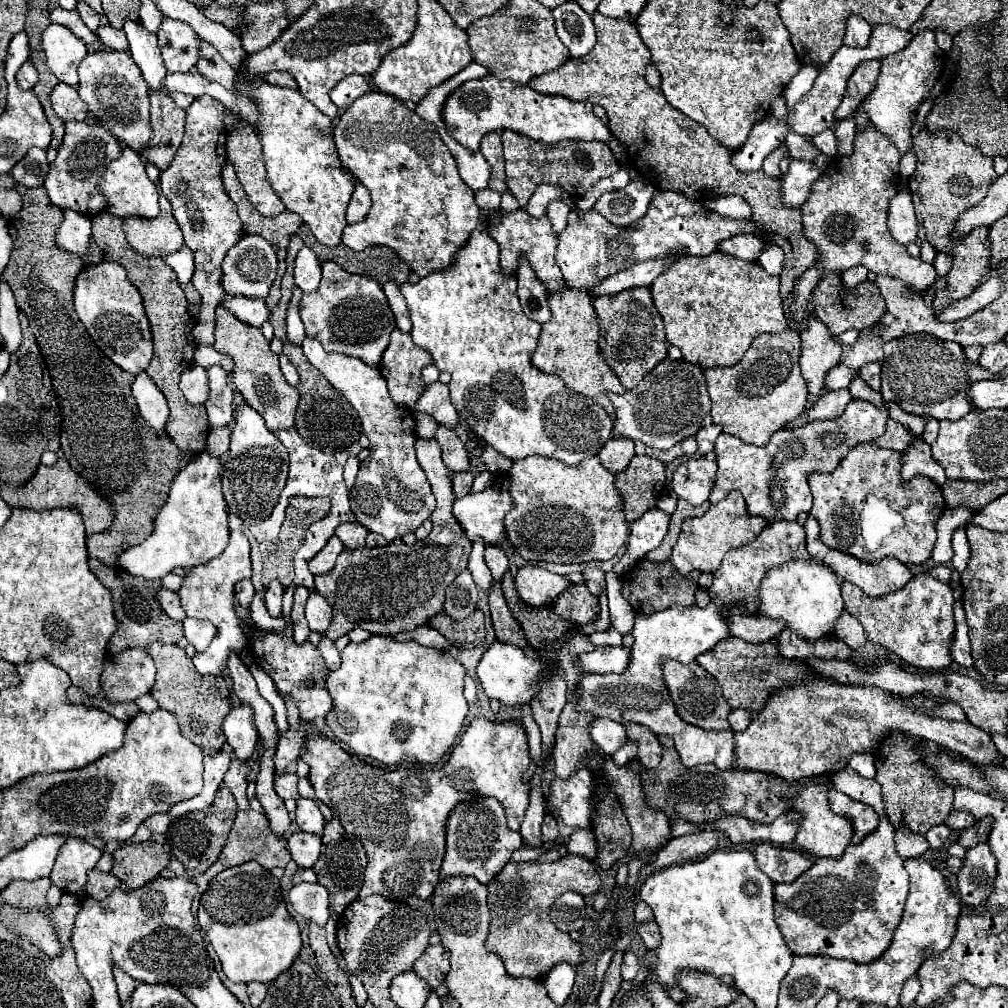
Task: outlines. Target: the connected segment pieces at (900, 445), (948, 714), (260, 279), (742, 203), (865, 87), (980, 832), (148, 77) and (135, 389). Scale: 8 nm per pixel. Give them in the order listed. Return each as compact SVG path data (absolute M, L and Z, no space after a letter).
M888 419L888 427L886 427L886 433L882 437L878 437L876 441L872 441L874 445L878 447L886 447L886 449L894 449L894 451L902 451L906 449L906 445L910 445L910 441L914 441L916 437L912 433L908 433L908 429L894 421L894 419Z
M948 701L948 703L940 705L940 707L938 707L938 711L934 711L934 715L936 715L936 717L942 717L942 719L954 719L954 721L968 723L966 713L958 707L958 703L952 703L952 701Z
M244 235L240 239L240 243L234 249L230 249L222 261L222 289L228 295L264 299L274 281L276 267L278 267L278 259L276 259L272 245L266 239L262 239L260 235Z
M728 195L728 197L708 199L704 205L706 205L708 211L720 213L720 215L732 217L732 219L748 219L752 215L750 203L746 203L746 199L742 199L740 195Z
M878 59L864 61L864 63L860 63L860 67L856 67L852 77L848 79L848 87L846 87L844 99L838 105L838 109L834 111L834 117L838 121L848 119L848 117L854 115L858 105L874 91L878 75L880 75L880 61Z
M984 817L984 819L976 821L972 827L964 829L958 837L958 843L964 845L966 849L972 849L978 843L986 843L988 835L990 835L990 823L988 823L988 817Z
M136 21L126 23L124 33L126 33L128 43L130 43L130 55L132 55L134 63L140 67L144 81L148 83L148 87L152 91L162 91L164 89L162 81L166 77L166 67L164 67L162 57L160 57L156 35L146 31Z
M140 373L132 383L132 395L136 397L140 415L152 429L156 429L157 435L161 435L169 417L169 408L163 393L160 393L160 389L146 373Z

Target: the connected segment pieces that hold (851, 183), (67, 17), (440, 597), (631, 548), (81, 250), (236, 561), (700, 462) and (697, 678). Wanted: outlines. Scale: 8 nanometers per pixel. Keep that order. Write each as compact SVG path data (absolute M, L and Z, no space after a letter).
M872 125L858 133L854 139L852 157L840 157L836 163L830 163L822 173L818 183L814 183L814 191L810 199L800 207L804 237L816 245L818 263L808 267L796 281L792 289L792 297L788 303L790 319L800 327L800 369L802 377L808 385L810 395L822 393L822 379L826 371L840 363L842 345L832 337L826 325L816 319L814 313L808 313L808 303L812 299L814 289L818 287L822 275L842 273L854 265L866 265L868 271L876 275L900 277L906 285L918 293L924 293L930 283L936 279L936 271L930 263L924 263L920 257L908 255L906 247L896 243L886 227L886 211L888 201L896 195L898 183L894 169L898 169L900 153L898 149Z
M56 7L54 11L50 11L50 19L52 19L52 23L58 23L58 25L68 27L76 37L80 37L86 43L86 47L92 47L96 51L106 49L106 45L102 45L102 41L98 39L98 35L94 35L94 31L90 31L84 25L84 21L78 15L78 11L66 11L62 7Z
M418 437L416 455L422 469L426 471L426 477L432 485L432 493L438 503L432 517L434 521L432 533L426 539L418 541L416 545L406 545L402 539L396 539L386 547L368 549L364 547L368 529L356 521L342 523L338 525L336 535L312 559L312 575L318 575L314 577L316 591L332 607L332 623L326 629L326 637L332 641L346 635L354 627L368 629L376 635L396 635L400 631L426 625L430 617L442 611L446 587L468 565L472 541L466 537L460 523L452 515L452 505L456 499L450 483L452 473L442 463L438 441L434 437L432 439Z
M658 507L646 511L638 521L634 521L630 527L630 539L628 539L626 553L614 565L612 571L616 575L624 575L648 551L656 549L668 531L668 523L670 523L670 515Z
M64 211L64 221L56 233L56 243L60 249L78 253L80 257L88 251L90 241L90 217L76 211Z
M236 529L230 533L230 543L226 551L220 557L190 569L178 591L182 607L186 609L186 615L206 615L216 627L228 629L232 633L234 645L230 653L232 651L244 653L244 647L246 647L246 637L238 625L238 615L234 609L234 583L242 579L250 579L250 575L252 575L250 573L250 543L246 535L240 529Z
M698 457L688 459L678 465L672 477L672 489L680 499L686 499L692 505L702 505L708 501L716 485L716 459Z
M664 659L662 675L664 675L664 681L668 685L670 697L676 705L676 711L686 723L702 727L702 729L712 729L712 731L730 729L730 725L726 721L730 707L728 707L726 699L722 697L722 689L718 685L718 681L706 669L702 669L696 661L690 665L682 665L680 661Z

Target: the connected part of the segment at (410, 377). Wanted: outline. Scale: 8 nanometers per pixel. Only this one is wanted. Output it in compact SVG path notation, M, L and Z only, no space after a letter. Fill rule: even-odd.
M396 329L390 335L390 343L382 355L380 373L388 381L390 397L396 405L404 405L408 409L414 407L418 397L424 393L420 371L428 363L432 363L430 353L414 345L408 333Z

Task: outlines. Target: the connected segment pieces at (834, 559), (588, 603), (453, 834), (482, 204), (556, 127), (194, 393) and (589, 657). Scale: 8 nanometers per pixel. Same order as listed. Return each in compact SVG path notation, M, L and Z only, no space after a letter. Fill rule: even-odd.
M810 515L806 523L804 523L804 529L806 529L806 543L808 543L808 553L812 559L818 559L822 561L824 565L828 565L838 577L842 577L844 581L850 581L854 585L858 585L866 595L870 597L880 597L880 595L886 595L886 593L894 593L898 589L902 589L912 575L912 571L898 559L894 557L886 557L878 563L864 563L864 561L858 561L854 555L850 553L844 553L844 551L834 551L830 547L826 547L819 538L820 527L817 520Z
M584 583L570 585L566 591L562 591L554 601L554 611L568 621L574 621L578 625L586 625L594 621L600 613L598 597L592 595Z
M474 795L470 801L458 803L446 823L446 855L442 861L440 877L446 875L472 875L480 883L488 883L522 845L522 835L512 831L506 823L504 807L498 799Z
M488 187L482 191L476 191L474 197L476 197L476 205L480 209L498 209L498 205L500 205L500 193L496 193Z
M486 75L478 81L466 81L456 91L452 91L444 101L442 121L448 135L468 151L478 151L482 135L498 129L512 129L544 143L558 143L564 139L610 139L610 129L600 117L594 115L592 103L572 101L560 95L542 95L528 85L520 87L494 75Z
M192 365L182 373L180 389L188 401L206 401L208 395L208 377L206 369L200 365Z
M596 647L590 653L578 655L576 663L582 673L608 675L608 673L622 673L628 665L628 659L630 649L626 647Z

